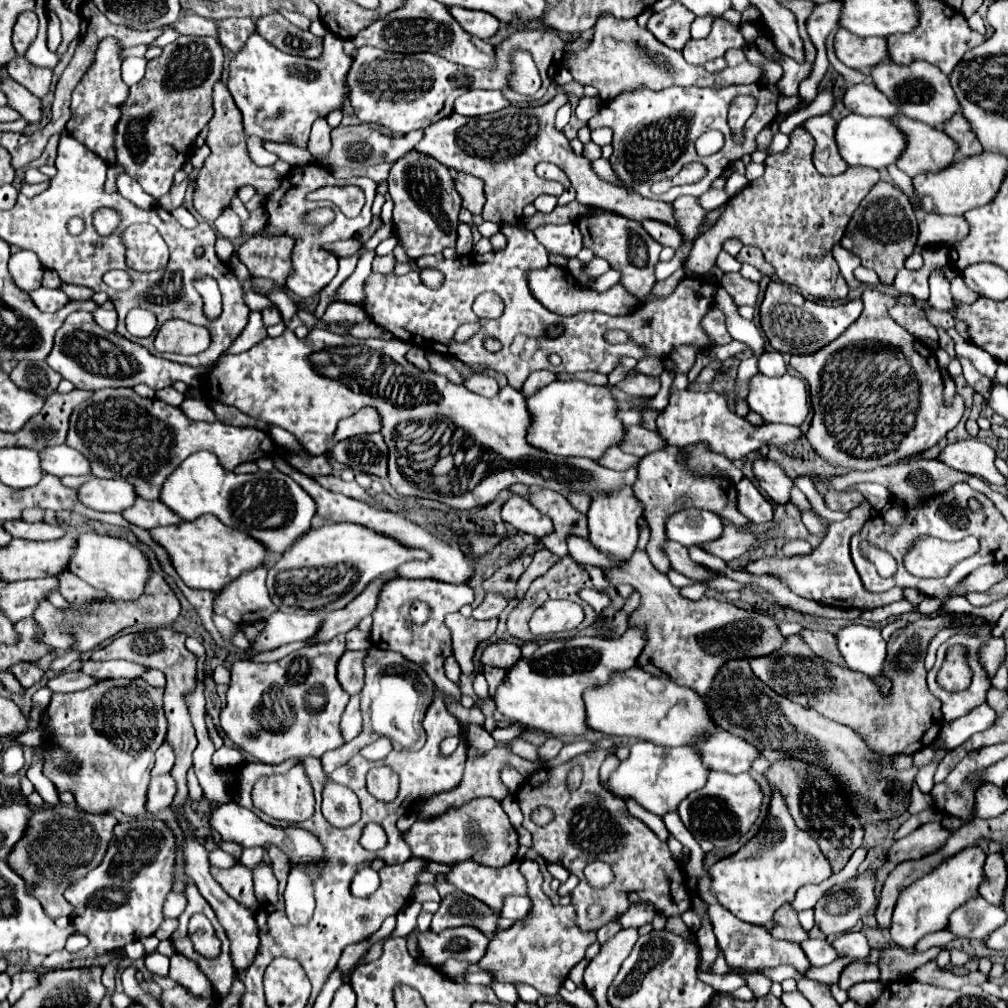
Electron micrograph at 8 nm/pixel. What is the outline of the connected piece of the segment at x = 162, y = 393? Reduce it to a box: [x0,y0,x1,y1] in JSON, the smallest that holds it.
[155,388,183,406]

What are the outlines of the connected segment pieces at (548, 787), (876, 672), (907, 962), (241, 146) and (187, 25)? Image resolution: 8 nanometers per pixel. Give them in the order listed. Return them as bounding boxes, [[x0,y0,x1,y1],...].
[[517,748,691,932],[835,624,889,696],[879,948,943,982],[195,80,281,224],[173,14,217,38]]

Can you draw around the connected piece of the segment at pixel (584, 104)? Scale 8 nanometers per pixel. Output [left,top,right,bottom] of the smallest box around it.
[575,97,600,124]

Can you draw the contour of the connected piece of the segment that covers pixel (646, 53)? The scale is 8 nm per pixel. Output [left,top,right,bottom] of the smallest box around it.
[567,14,763,102]

